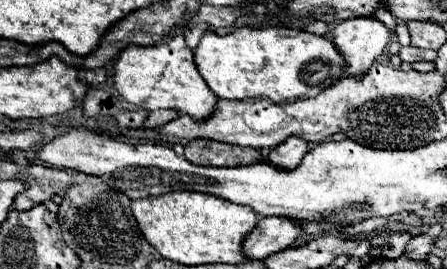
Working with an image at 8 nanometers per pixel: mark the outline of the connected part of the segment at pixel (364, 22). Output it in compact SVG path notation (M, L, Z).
M353 17L333 29L333 41L347 59L347 77L363 75L391 39L393 31L375 17Z

